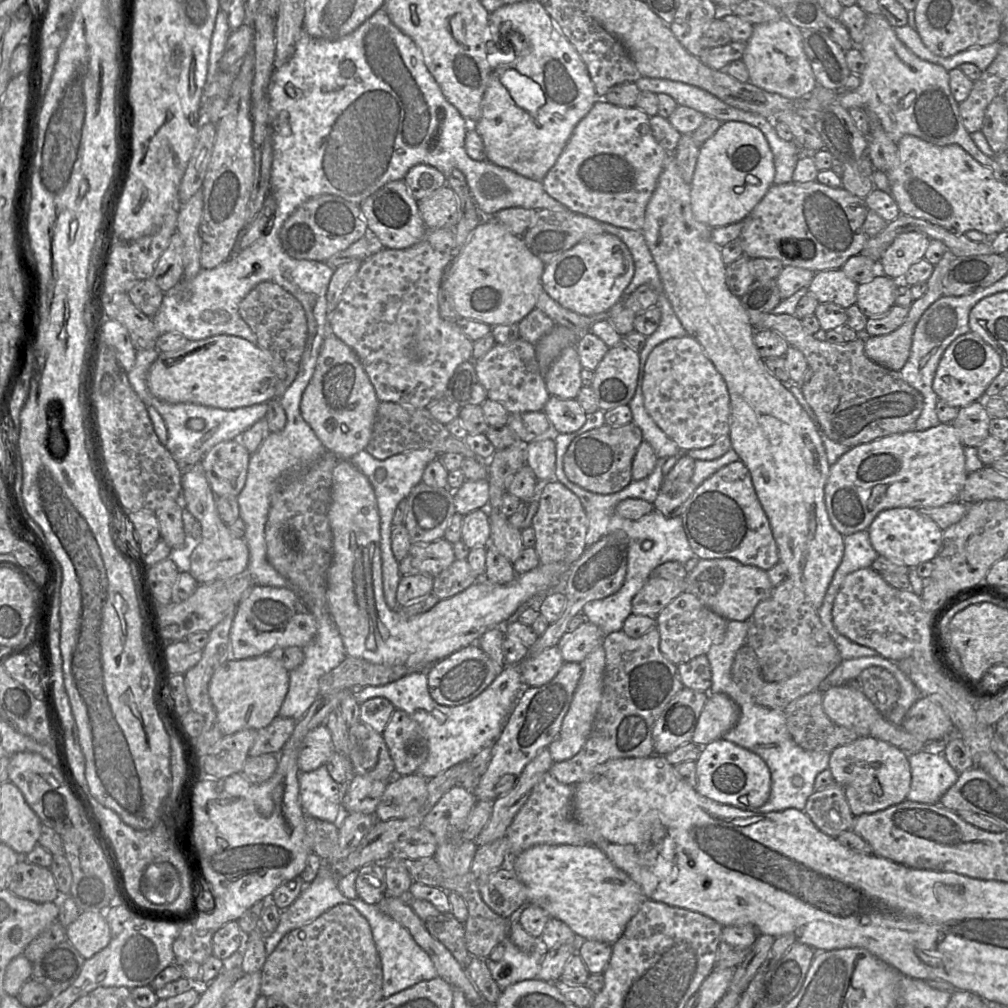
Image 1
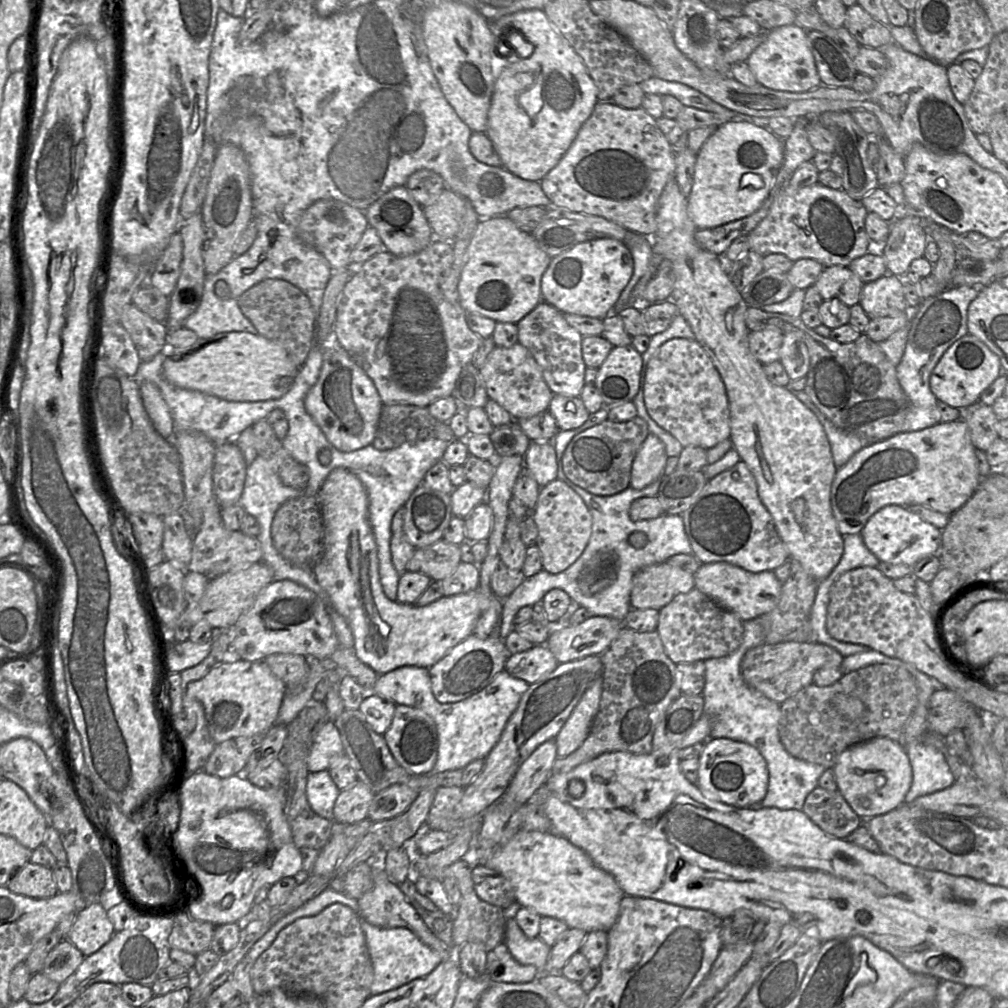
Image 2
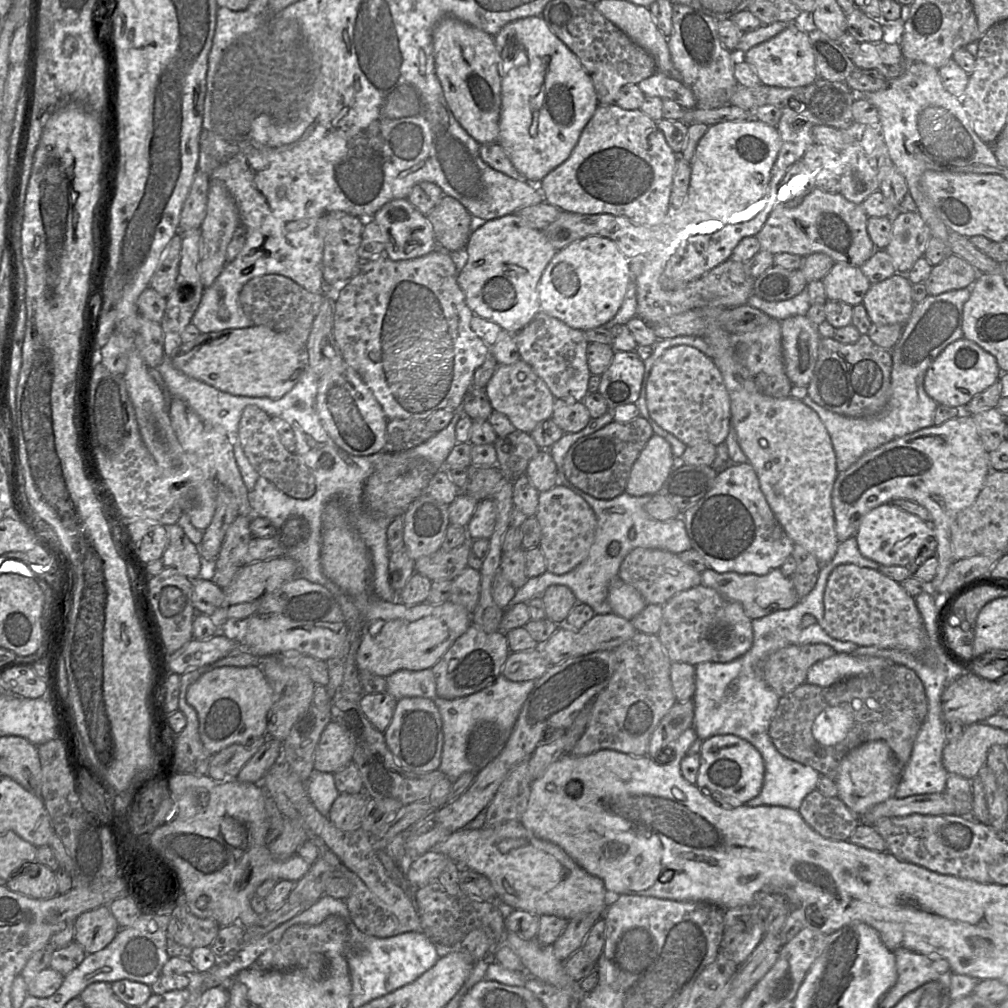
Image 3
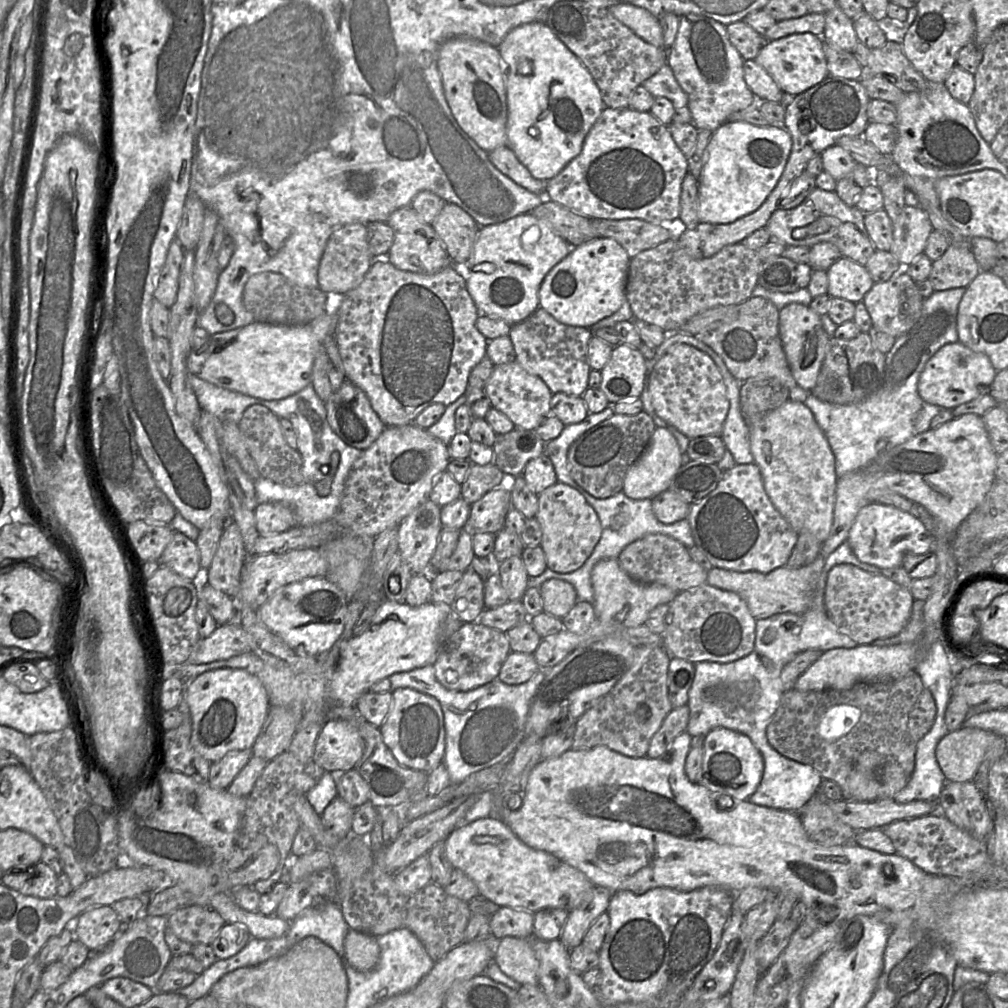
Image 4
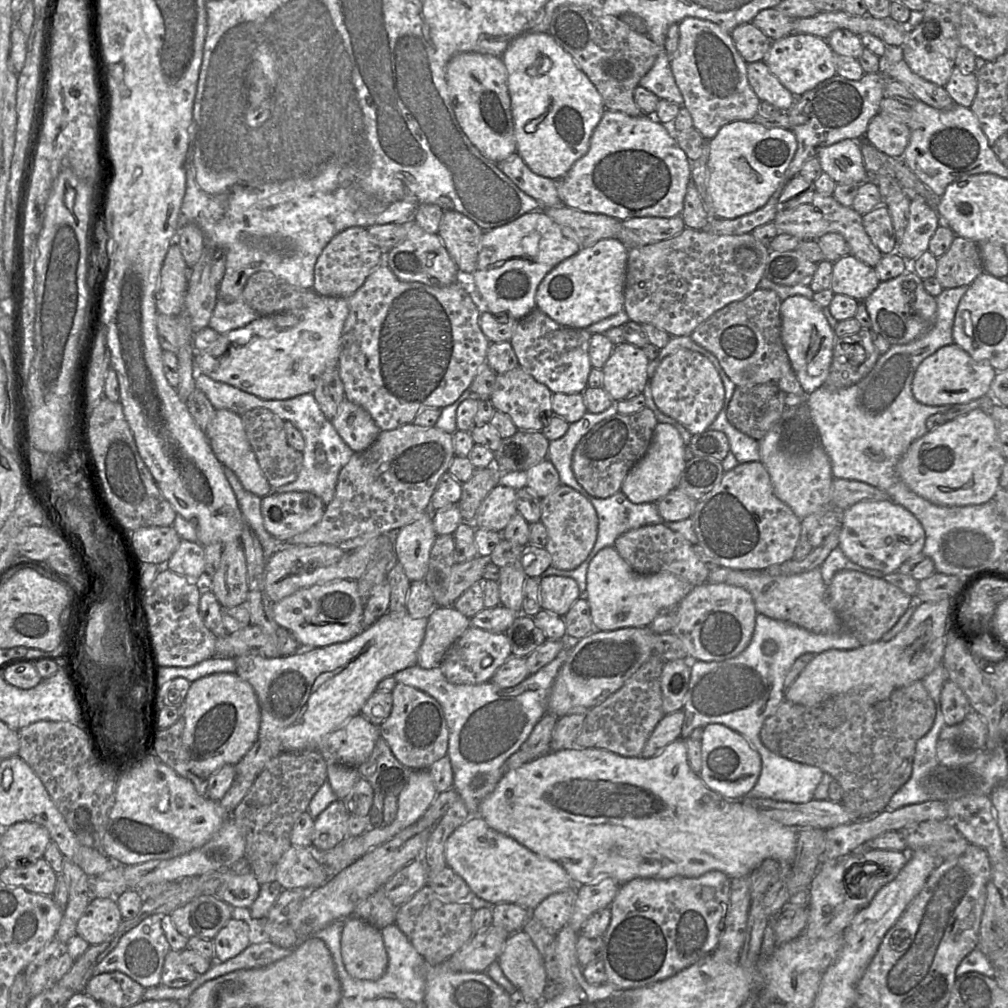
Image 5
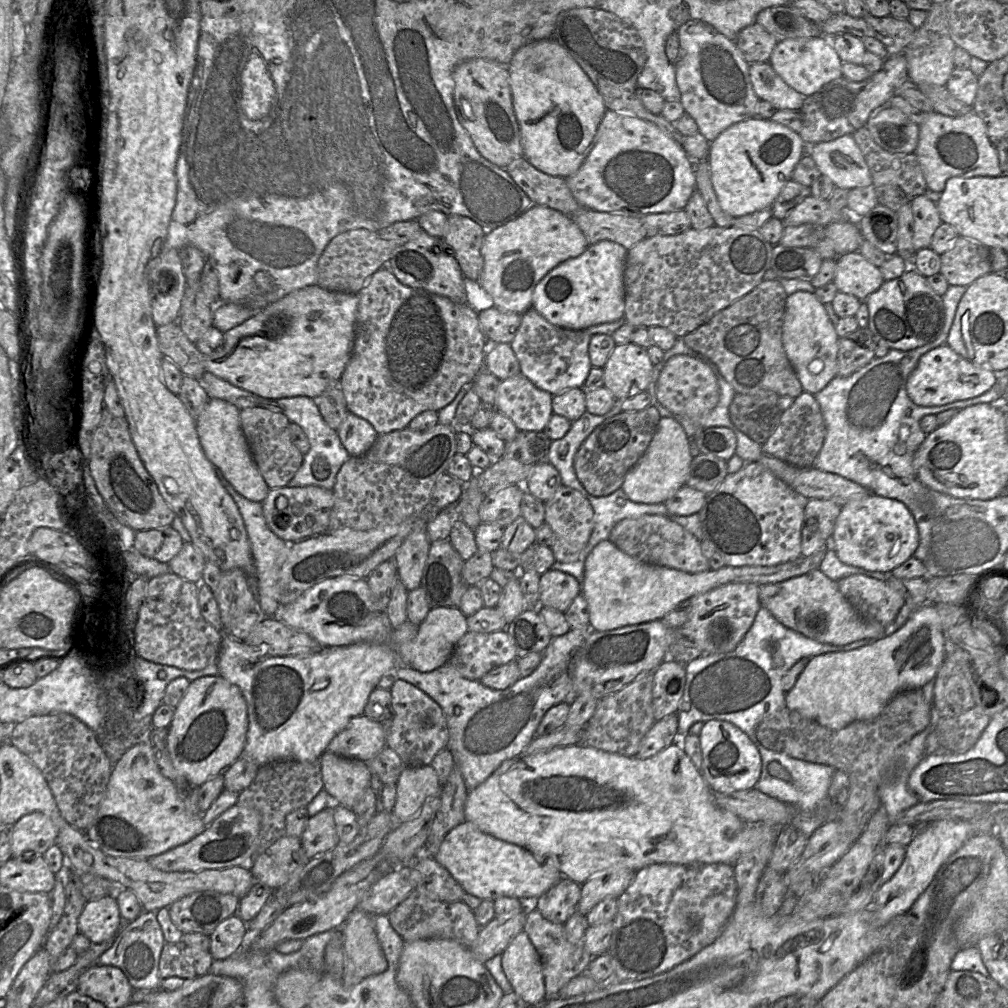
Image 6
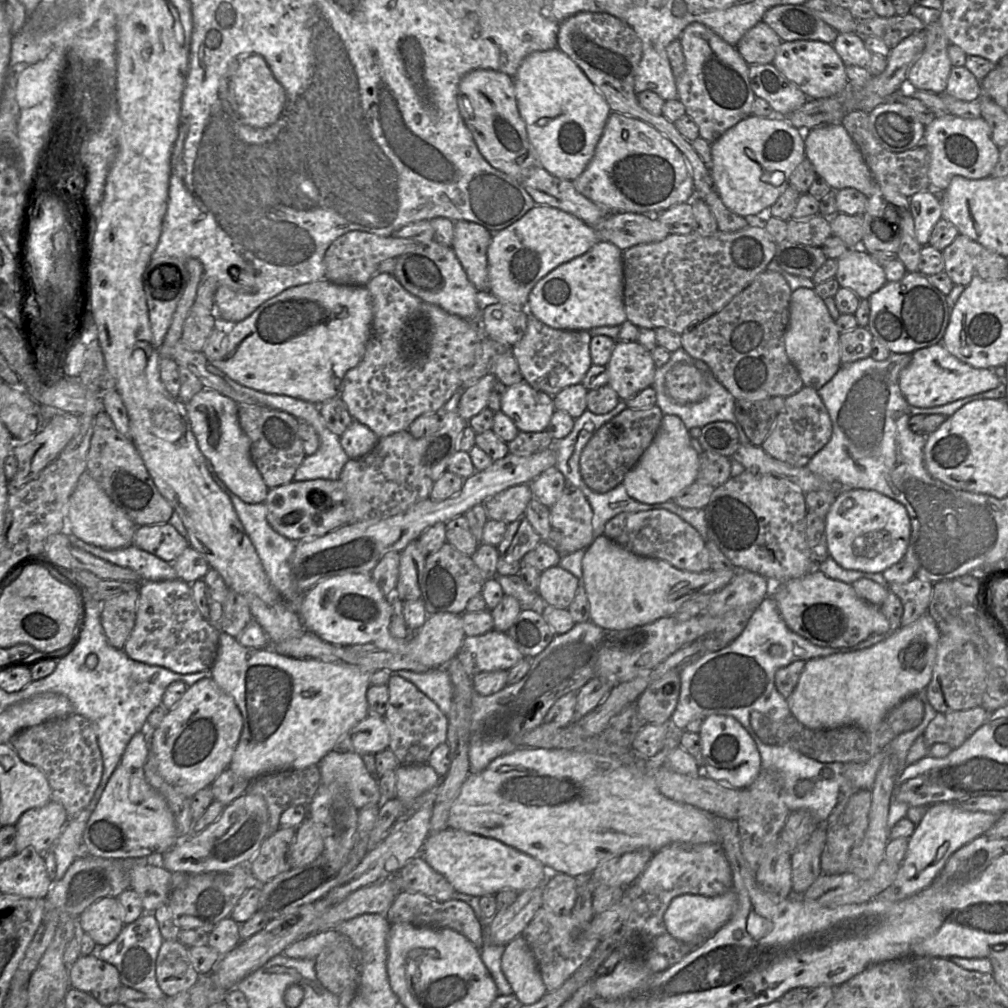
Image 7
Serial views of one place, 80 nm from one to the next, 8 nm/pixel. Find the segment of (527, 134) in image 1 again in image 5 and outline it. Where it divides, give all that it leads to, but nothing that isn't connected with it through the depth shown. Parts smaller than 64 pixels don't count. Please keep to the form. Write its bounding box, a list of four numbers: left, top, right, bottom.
[501,32,606,180]

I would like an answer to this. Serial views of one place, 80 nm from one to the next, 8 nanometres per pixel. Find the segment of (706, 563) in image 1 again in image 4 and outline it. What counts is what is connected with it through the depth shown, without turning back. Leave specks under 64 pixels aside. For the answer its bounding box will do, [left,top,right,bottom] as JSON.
[707,557,826,619]

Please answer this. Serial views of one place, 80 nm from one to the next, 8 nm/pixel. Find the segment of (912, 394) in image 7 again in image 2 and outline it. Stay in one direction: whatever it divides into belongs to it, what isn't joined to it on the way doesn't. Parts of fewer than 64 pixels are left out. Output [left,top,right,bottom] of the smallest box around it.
[929,333,1003,409]

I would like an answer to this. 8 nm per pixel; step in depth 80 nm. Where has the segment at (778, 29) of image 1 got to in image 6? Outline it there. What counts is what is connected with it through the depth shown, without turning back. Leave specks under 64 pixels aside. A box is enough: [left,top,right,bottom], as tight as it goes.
[768,36,842,97]

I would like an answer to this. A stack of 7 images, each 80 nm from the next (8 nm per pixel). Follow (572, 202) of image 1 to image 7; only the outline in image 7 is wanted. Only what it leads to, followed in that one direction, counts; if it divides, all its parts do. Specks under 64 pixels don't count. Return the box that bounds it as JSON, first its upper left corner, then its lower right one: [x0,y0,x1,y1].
[572,111,695,215]

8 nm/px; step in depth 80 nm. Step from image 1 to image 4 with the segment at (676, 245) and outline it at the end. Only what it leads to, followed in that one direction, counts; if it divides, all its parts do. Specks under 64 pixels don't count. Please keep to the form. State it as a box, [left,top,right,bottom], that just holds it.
[749,400,837,544]

